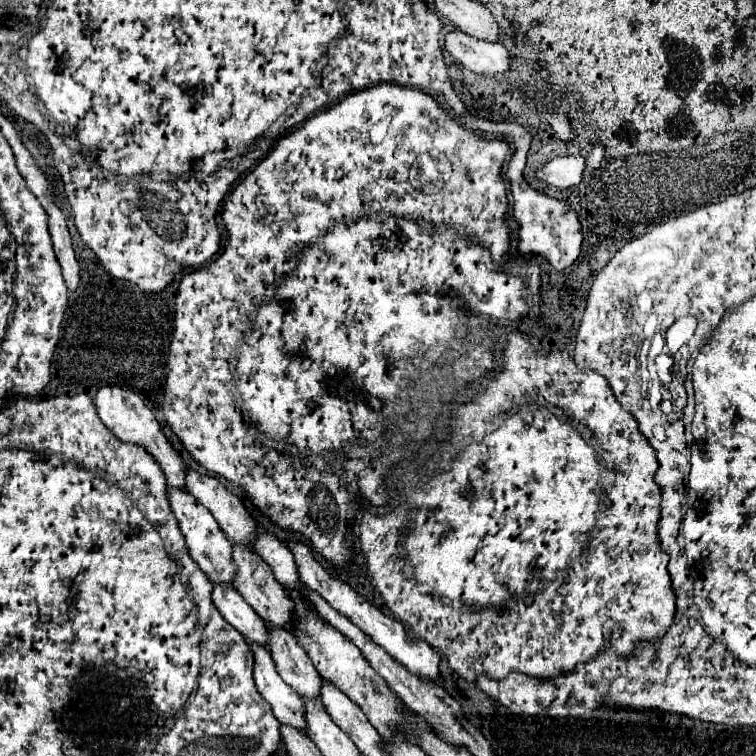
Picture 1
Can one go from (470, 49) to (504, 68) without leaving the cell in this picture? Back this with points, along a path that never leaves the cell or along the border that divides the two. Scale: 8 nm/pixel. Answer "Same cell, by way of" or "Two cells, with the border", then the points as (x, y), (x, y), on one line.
Same cell, by way of (473, 57)

